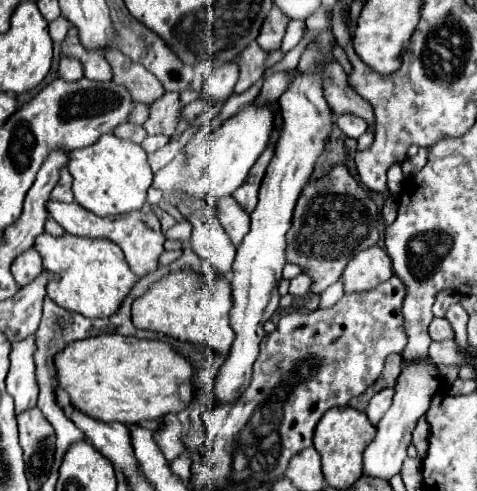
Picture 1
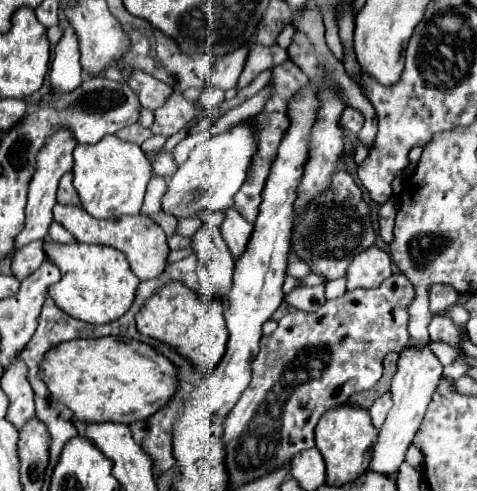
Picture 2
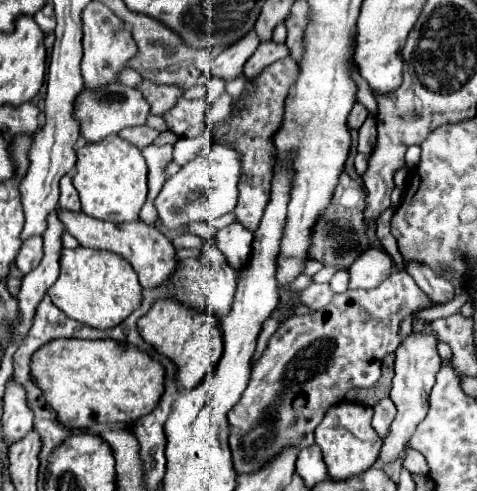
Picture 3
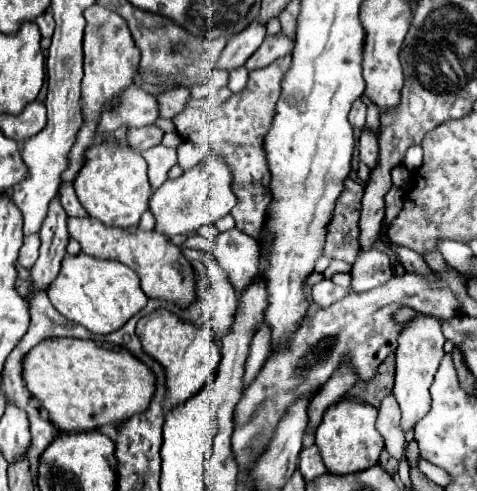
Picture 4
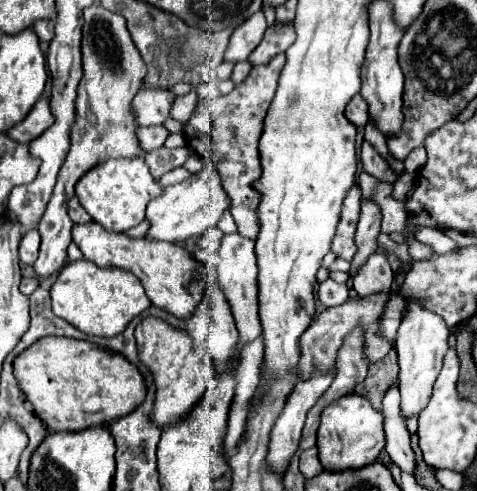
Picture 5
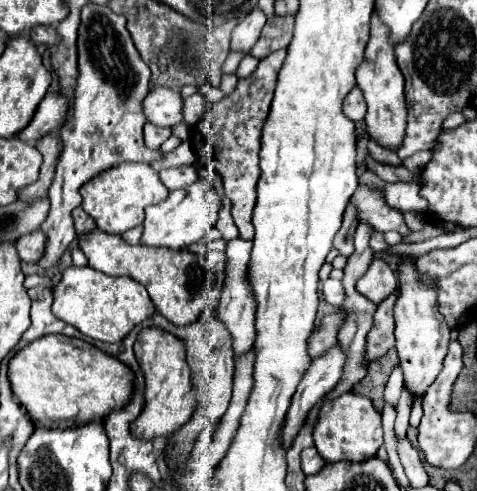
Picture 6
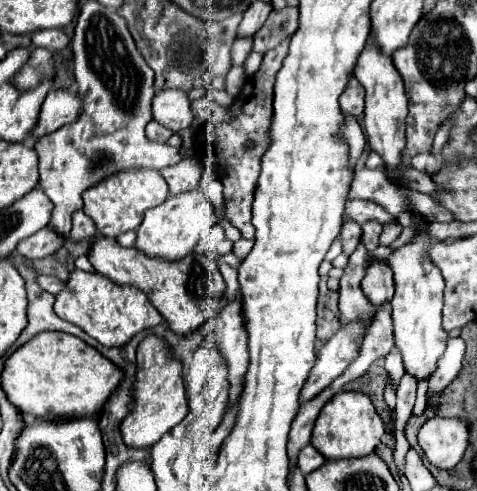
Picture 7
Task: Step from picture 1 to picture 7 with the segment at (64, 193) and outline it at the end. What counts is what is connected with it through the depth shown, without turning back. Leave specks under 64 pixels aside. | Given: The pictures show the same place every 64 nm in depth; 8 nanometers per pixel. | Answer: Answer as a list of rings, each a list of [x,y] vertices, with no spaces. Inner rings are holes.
[[[82,210],[74,212],[74,214],[72,214],[72,230],[70,230],[68,238],[70,238],[72,242],[80,242],[80,240],[90,240],[92,236],[96,236],[96,226],[94,226],[94,222],[92,222]]]

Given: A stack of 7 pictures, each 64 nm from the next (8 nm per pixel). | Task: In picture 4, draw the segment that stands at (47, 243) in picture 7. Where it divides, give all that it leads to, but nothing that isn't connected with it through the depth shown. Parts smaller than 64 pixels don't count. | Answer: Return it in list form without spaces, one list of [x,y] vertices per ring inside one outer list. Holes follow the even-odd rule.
[[[38,234],[24,236],[24,244],[22,244],[22,248],[20,248],[20,258],[18,258],[18,262],[20,262],[24,268],[32,268],[34,262],[38,260],[38,246],[40,246]]]

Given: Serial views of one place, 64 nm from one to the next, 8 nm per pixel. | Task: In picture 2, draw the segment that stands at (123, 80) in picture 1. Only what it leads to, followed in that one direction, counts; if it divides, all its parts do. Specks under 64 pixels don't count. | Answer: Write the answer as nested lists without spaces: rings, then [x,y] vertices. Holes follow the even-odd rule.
[[[132,70],[132,78],[130,78],[128,86],[140,98],[140,104],[152,112],[156,108],[164,106],[164,100],[168,100],[168,96],[174,92],[168,84],[148,76],[146,72],[138,72],[138,70]]]

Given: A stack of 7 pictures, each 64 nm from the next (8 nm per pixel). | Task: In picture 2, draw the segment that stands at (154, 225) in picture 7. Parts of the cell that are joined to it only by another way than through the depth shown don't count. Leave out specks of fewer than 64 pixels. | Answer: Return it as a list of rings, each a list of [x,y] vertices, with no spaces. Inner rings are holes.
[[[246,122],[236,124],[224,134],[218,134],[200,146],[194,148],[190,158],[178,168],[178,172],[168,182],[168,190],[162,196],[162,212],[180,218],[194,218],[200,212],[224,212],[232,208],[234,194],[240,190],[246,180],[246,170],[250,166],[250,158],[256,152],[256,144],[252,142],[250,128]]]

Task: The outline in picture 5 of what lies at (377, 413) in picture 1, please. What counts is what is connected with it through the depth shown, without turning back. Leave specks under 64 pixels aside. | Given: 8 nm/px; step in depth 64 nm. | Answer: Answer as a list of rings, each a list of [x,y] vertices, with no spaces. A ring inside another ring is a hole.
[[[394,382],[386,396],[384,396],[384,434],[386,434],[386,452],[390,454],[392,462],[398,464],[404,472],[414,474],[416,460],[414,450],[410,446],[410,432],[406,430],[406,424],[400,418],[400,390],[398,382]]]

